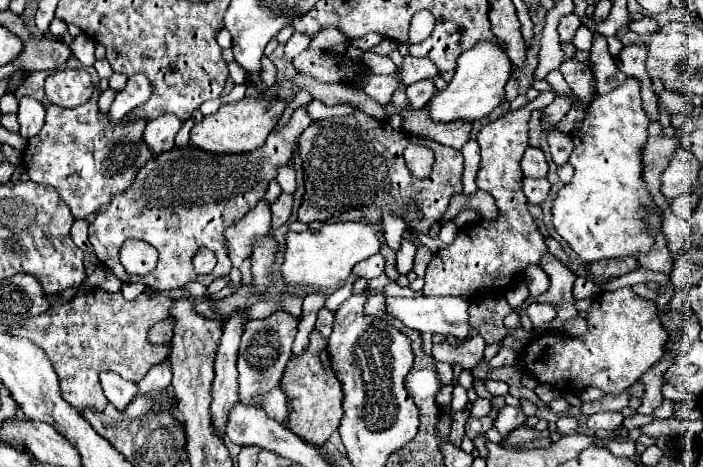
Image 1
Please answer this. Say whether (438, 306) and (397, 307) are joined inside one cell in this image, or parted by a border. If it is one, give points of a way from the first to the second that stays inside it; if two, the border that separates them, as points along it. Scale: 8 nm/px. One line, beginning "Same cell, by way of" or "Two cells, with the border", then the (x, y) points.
Same cell, by way of (418, 308)

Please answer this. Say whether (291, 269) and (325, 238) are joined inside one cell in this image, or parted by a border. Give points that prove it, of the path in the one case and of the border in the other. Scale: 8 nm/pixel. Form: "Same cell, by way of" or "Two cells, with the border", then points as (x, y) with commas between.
Same cell, by way of (313, 260)

